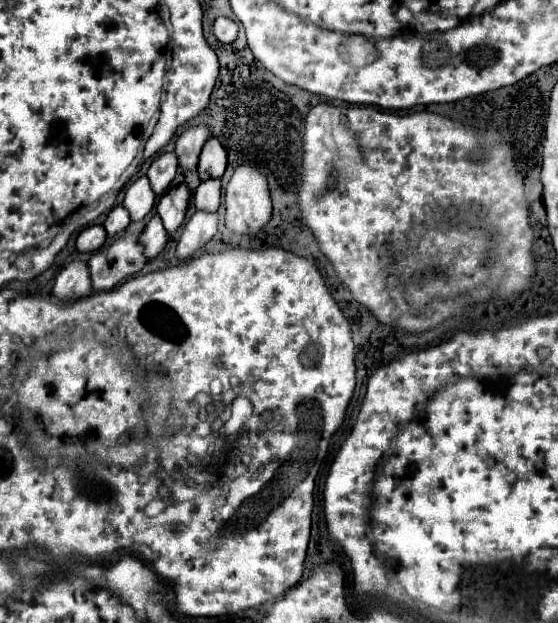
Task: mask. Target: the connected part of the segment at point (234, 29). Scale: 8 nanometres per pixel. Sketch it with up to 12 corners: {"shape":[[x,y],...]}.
{"shape":[[218,16],[214,20],[214,36],[232,44],[238,36],[234,20]]}

